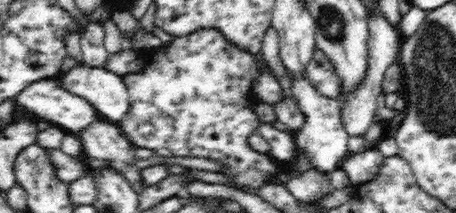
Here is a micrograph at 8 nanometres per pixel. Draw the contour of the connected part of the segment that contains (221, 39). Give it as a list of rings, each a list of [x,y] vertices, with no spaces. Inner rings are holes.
[[[214,28],[199,29],[185,36],[174,37],[169,46],[159,46],[156,49],[144,50],[142,53],[144,53],[145,56],[142,59],[141,72],[122,75],[125,86],[127,86],[130,105],[127,114],[125,114],[117,125],[131,144],[136,148],[148,148],[157,156],[161,156],[161,158],[171,158],[171,156],[173,156],[173,158],[211,158],[211,160],[221,161],[221,166],[225,166],[225,169],[220,171],[221,174],[226,174],[233,183],[237,184],[237,190],[243,189],[245,193],[251,195],[254,195],[252,191],[274,181],[275,175],[279,173],[277,166],[271,162],[267,155],[258,153],[248,141],[249,136],[258,133],[257,126],[259,126],[260,122],[257,113],[247,105],[247,98],[253,95],[251,82],[259,76],[259,64],[255,55],[245,49],[236,47],[233,43],[229,42],[229,39],[225,38],[225,35],[221,33],[219,29]]]

